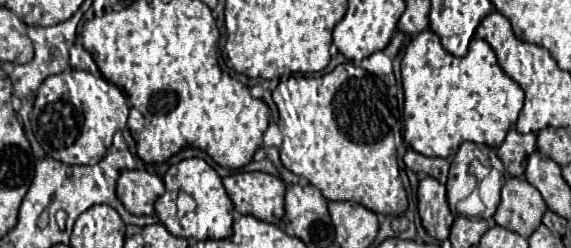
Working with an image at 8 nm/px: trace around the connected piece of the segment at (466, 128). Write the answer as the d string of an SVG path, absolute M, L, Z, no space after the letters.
M434 31L418 33L406 47L401 62L402 87L404 87L404 141L412 145L414 151L426 157L454 157L464 141L484 143L488 147L498 147L506 133L514 127L518 113L524 105L524 91L510 79L498 65L496 53L484 39L474 39L470 43L466 57L450 55Z

